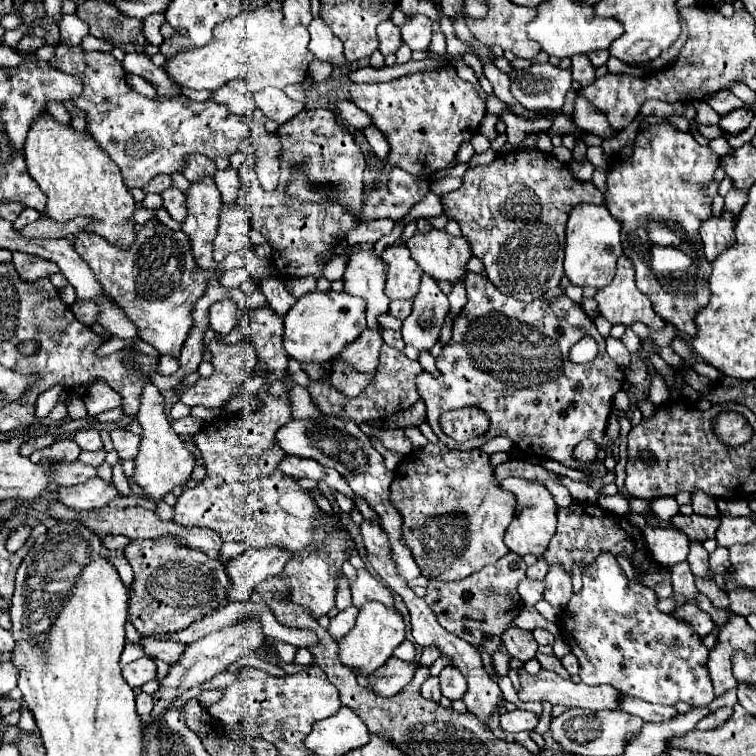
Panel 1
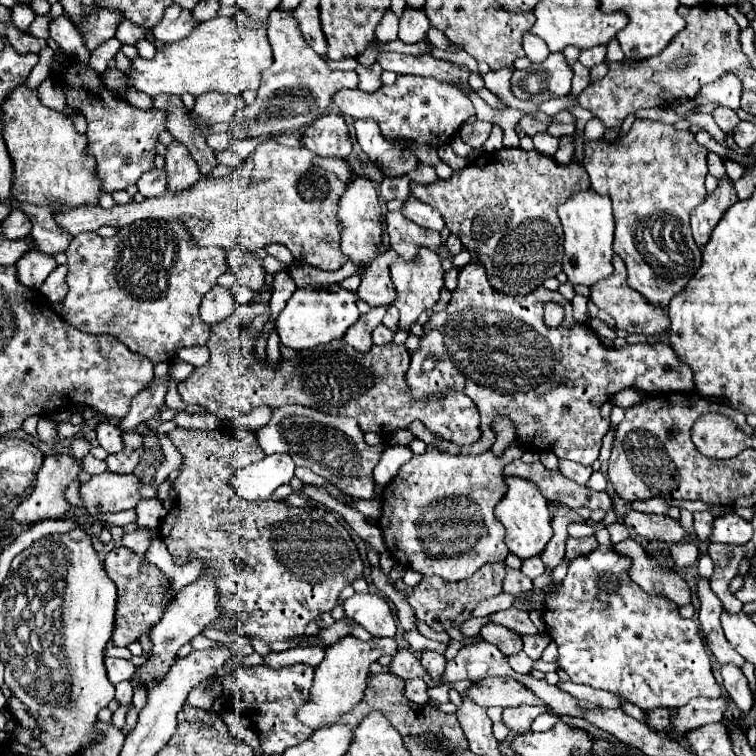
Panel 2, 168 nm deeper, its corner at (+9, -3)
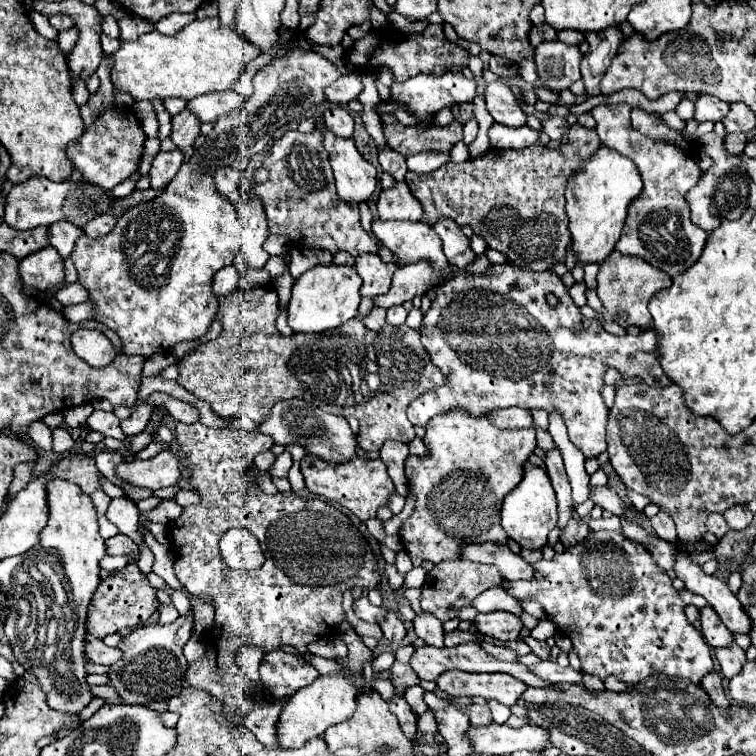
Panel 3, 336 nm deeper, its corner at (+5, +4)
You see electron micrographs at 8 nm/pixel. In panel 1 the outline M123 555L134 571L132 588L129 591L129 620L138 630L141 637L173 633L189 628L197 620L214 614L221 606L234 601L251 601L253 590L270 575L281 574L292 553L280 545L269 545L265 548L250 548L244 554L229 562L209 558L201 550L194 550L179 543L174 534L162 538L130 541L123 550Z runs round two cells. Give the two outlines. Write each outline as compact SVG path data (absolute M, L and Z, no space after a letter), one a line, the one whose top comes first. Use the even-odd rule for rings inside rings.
M174 534L162 538L130 541L123 555L134 571L132 588L129 591L129 620L141 637L173 633L189 628L197 620L214 614L226 604L231 582L225 562L209 558L201 550L194 550L179 543Z
M269 545L265 548L250 548L244 554L225 562L230 588L228 602L251 601L253 590L270 575L281 574L292 553L280 545Z

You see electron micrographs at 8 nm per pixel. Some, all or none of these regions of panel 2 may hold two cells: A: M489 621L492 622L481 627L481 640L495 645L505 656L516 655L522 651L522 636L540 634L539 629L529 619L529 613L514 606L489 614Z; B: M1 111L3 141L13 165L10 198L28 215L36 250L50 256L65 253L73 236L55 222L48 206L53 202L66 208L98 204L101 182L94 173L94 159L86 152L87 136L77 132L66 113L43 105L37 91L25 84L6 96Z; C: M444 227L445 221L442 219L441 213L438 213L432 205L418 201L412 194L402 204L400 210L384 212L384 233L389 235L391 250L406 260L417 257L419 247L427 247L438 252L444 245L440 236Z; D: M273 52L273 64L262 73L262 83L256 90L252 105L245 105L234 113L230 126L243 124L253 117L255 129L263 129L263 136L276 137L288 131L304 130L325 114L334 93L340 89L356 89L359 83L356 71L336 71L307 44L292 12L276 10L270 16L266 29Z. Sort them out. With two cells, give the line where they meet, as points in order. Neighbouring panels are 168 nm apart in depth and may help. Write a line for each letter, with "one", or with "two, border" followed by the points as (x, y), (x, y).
A: two, border (491, 622), (507, 626), (521, 636)
B: two, border (20, 205), (22, 203), (32, 203), (47, 206)
C: two, border (400, 209), (419, 227), (439, 232)
D: one

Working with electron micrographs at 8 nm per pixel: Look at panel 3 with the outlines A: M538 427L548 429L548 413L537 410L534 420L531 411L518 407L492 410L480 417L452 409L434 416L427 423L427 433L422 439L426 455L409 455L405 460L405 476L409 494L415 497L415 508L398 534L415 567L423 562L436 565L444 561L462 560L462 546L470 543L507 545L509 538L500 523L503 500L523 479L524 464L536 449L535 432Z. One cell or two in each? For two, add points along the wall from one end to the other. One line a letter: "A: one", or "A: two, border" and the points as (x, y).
A: two, border (486, 414), (486, 417), (500, 429), (529, 427), (533, 424), (534, 420)

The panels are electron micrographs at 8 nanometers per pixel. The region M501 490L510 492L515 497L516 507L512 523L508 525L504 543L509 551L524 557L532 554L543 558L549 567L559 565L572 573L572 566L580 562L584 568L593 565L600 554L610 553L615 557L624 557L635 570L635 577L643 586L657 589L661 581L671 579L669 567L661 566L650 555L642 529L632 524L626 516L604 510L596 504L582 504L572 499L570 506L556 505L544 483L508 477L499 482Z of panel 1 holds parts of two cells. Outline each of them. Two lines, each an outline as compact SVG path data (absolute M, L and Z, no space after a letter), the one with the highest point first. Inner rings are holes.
M508 477L499 482L501 490L510 492L515 497L516 507L512 523L508 525L504 543L509 551L524 557L532 554L542 557L548 549L557 528L558 507L544 483L524 480L523 478Z
M572 499L570 506L558 507L556 532L541 558L549 567L559 565L572 573L572 566L576 562L580 562L586 569L603 553L610 553L617 558L624 557L634 568L636 580L655 591L661 581L671 579L671 571L669 567L661 566L654 561L646 548L644 538L642 529L632 524L626 516L604 510L598 506L598 503L582 504L579 500Z

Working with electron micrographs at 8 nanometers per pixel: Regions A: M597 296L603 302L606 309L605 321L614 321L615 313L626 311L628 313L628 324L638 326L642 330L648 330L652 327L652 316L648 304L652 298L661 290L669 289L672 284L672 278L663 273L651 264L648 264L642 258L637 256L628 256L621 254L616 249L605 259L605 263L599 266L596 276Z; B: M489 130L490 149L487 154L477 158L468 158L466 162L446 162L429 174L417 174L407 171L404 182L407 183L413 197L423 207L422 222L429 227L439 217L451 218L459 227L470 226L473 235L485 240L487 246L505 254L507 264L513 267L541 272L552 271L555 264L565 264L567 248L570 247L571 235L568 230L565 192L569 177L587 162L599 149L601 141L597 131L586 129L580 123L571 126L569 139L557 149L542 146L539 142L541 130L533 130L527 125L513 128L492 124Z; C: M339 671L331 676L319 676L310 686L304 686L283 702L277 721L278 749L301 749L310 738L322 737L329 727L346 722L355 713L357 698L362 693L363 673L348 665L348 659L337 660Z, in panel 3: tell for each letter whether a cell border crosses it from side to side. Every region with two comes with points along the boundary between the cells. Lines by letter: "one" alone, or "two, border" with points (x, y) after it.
A: one
B: two, border (539, 144), (534, 143), (517, 148), (490, 148)
C: one

